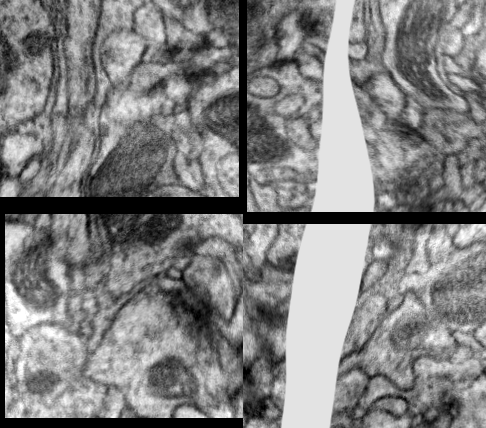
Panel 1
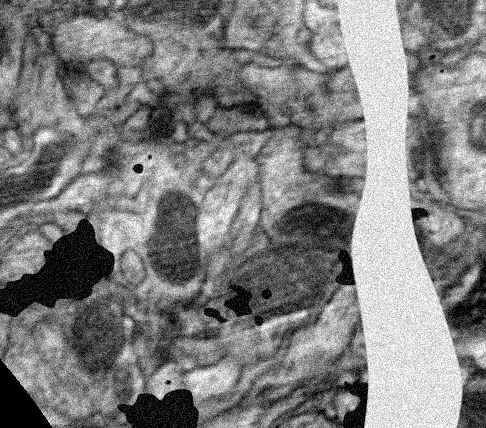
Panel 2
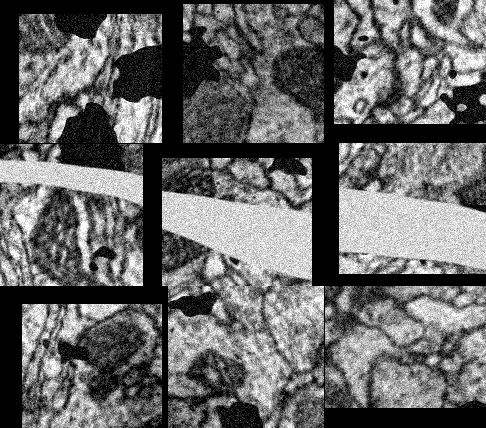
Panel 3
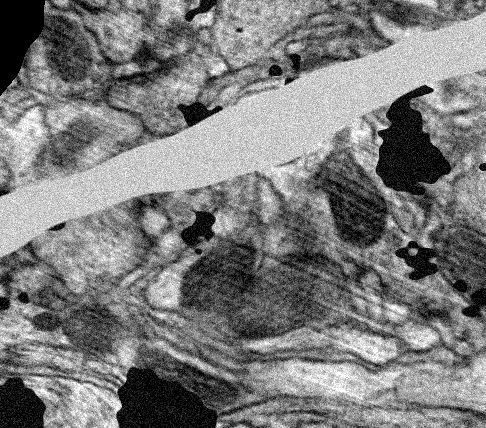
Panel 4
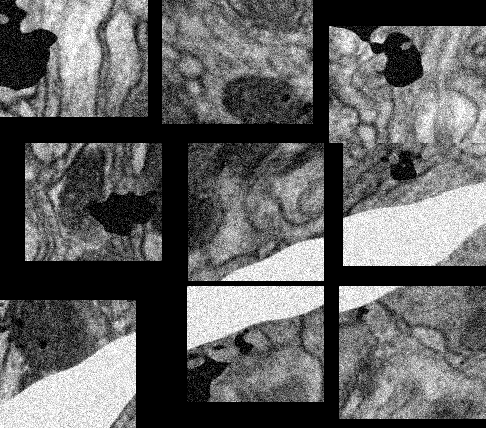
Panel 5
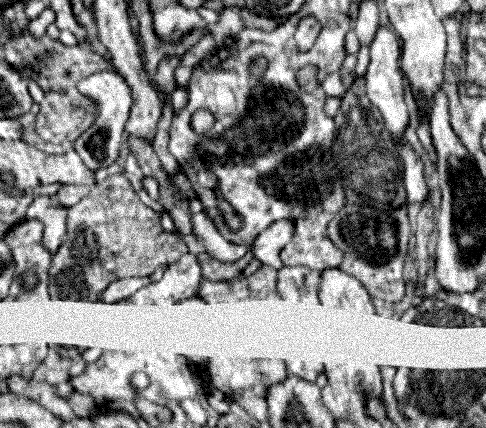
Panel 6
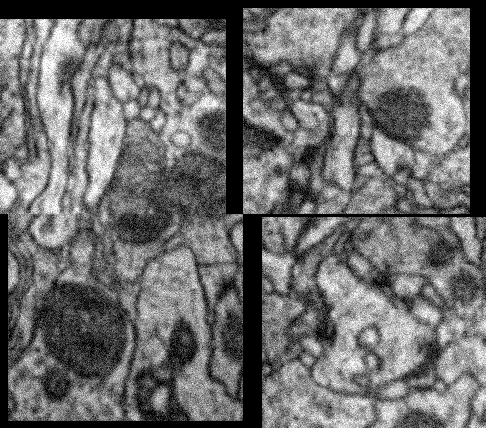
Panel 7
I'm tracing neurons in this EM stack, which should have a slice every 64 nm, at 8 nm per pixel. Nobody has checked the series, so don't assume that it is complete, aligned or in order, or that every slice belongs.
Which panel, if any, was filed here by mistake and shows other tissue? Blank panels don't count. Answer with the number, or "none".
none

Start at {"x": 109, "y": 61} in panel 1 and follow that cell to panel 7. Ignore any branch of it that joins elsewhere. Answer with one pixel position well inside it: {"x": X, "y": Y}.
{"x": 108, "y": 126}

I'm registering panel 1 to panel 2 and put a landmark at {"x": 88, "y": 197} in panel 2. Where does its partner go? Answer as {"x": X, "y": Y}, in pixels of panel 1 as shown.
{"x": 378, "y": 97}

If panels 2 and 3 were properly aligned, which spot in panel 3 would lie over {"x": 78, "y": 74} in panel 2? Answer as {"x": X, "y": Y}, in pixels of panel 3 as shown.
{"x": 482, "y": 65}

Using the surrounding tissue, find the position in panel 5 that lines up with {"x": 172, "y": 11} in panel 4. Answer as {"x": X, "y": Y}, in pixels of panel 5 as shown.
{"x": 415, "y": 369}

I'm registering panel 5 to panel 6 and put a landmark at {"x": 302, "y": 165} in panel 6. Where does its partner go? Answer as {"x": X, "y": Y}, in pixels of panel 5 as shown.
{"x": 263, "y": 147}

